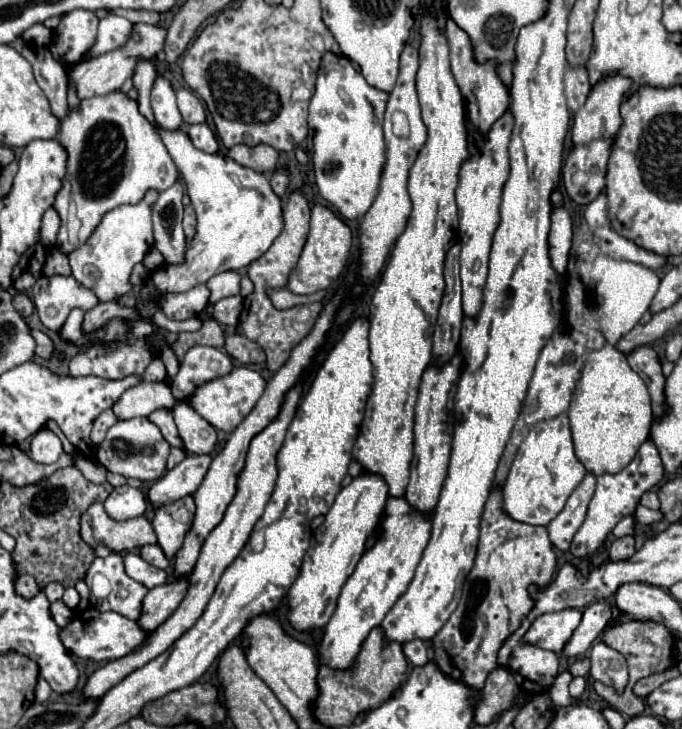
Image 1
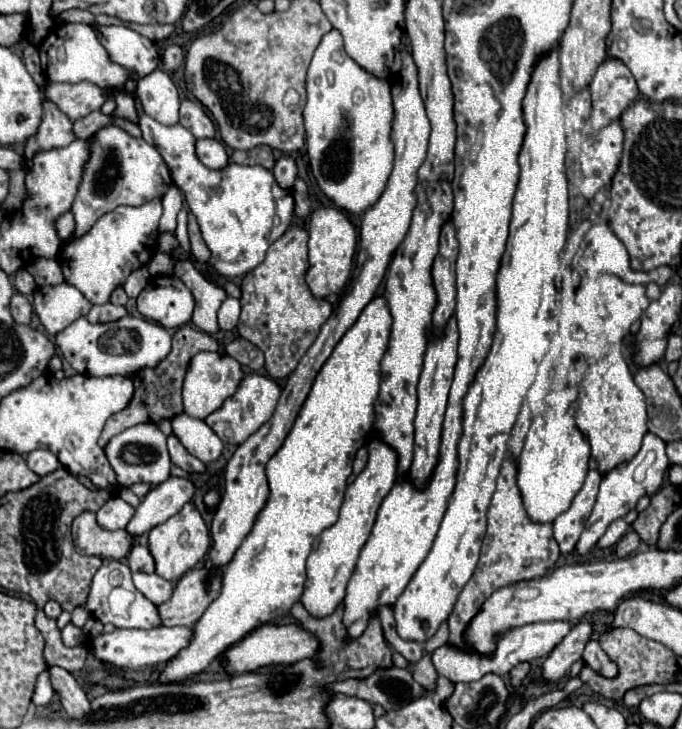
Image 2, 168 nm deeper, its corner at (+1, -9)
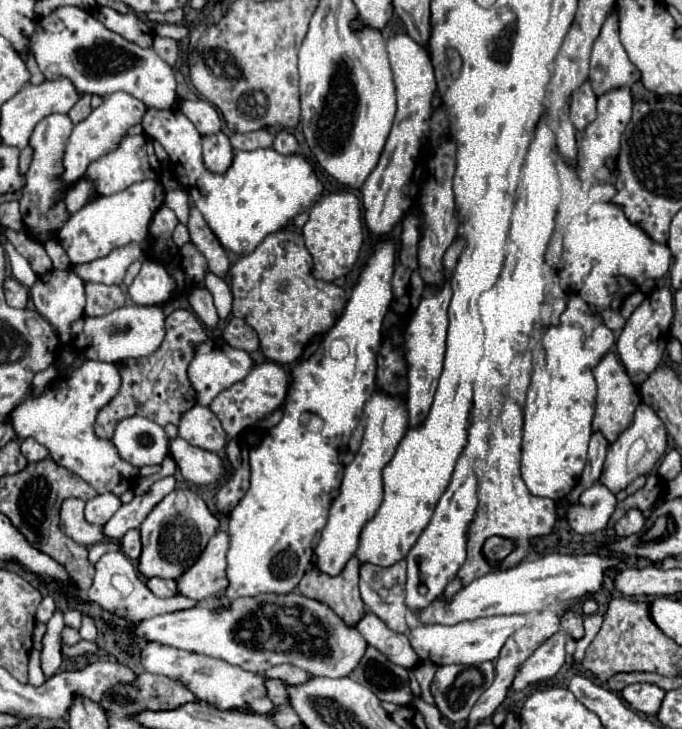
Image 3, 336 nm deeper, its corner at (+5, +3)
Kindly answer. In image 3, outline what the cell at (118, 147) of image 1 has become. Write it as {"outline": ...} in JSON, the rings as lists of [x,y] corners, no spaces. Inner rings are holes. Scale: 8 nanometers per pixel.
{"outline":[[[140,134],[140,136],[126,136],[120,146],[98,158],[96,162],[92,162],[84,174],[86,178],[90,178],[94,184],[96,184],[96,192],[100,196],[110,196],[110,194],[116,194],[116,192],[122,192],[126,190],[130,184],[134,182],[140,182],[140,180],[158,180],[160,178],[160,162],[154,154],[154,148],[152,148],[152,138],[146,136],[146,134]]]}

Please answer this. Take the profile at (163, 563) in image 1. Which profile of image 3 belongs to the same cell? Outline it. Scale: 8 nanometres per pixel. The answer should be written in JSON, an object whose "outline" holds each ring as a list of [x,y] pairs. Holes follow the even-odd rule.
{"outline":[[[128,530],[122,538],[122,550],[126,556],[130,556],[132,560],[140,558],[142,552],[142,544],[140,544],[140,532],[138,530]]]}

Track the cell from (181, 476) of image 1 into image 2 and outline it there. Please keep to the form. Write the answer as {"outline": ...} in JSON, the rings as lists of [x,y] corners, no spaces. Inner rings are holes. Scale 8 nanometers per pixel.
{"outline":[[[170,476],[166,482],[154,486],[144,502],[136,508],[134,518],[126,526],[126,530],[132,536],[140,536],[144,532],[150,532],[154,526],[166,522],[170,516],[178,514],[186,502],[192,500],[194,496],[194,482],[188,478],[178,478]]]}

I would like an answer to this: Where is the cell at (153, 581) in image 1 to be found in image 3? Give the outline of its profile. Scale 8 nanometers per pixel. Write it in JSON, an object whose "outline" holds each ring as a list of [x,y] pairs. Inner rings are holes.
{"outline":[[[150,578],[146,580],[146,586],[158,596],[158,598],[170,598],[178,594],[178,586],[174,580],[164,580],[164,578]]]}

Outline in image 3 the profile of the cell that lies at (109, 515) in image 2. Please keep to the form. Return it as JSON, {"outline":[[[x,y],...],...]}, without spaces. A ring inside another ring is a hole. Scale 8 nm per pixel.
{"outline":[[[100,494],[92,500],[86,502],[86,508],[84,508],[84,518],[90,522],[90,524],[98,524],[98,526],[104,526],[112,514],[122,506],[120,498],[114,496],[114,494]]]}

